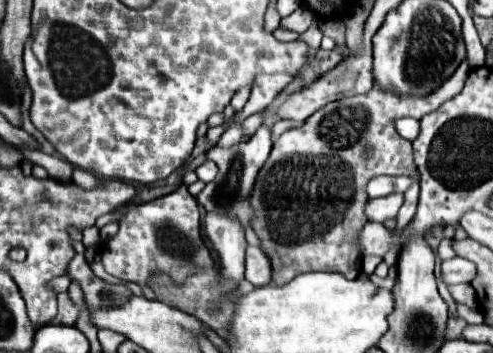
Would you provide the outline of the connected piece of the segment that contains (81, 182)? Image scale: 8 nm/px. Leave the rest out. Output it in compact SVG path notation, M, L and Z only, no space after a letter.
M74 169L72 181L74 181L78 187L86 189L86 191L92 191L92 189L96 189L96 187L102 185L98 177L94 177L92 173L88 173L88 171L84 171L84 169Z

